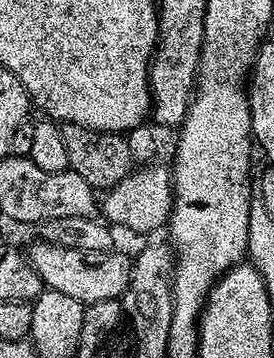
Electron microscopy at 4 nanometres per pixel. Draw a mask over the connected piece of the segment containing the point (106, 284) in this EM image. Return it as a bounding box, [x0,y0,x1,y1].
[28,239,132,306]

